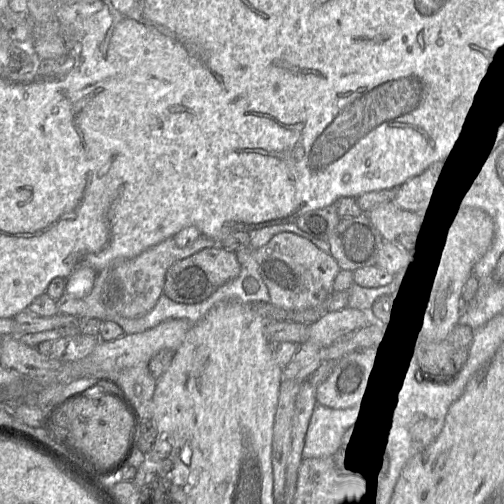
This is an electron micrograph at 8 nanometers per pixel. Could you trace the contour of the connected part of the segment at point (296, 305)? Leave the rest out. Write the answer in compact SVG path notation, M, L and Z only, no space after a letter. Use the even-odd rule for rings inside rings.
M281 232L274 235L263 247L257 250L252 251L249 248L244 248L234 252L234 254L239 264L252 260L268 289L270 303L288 311L301 311L324 305L326 299L333 292L333 283L340 271L337 261L331 254L325 253L309 240L291 232Z

